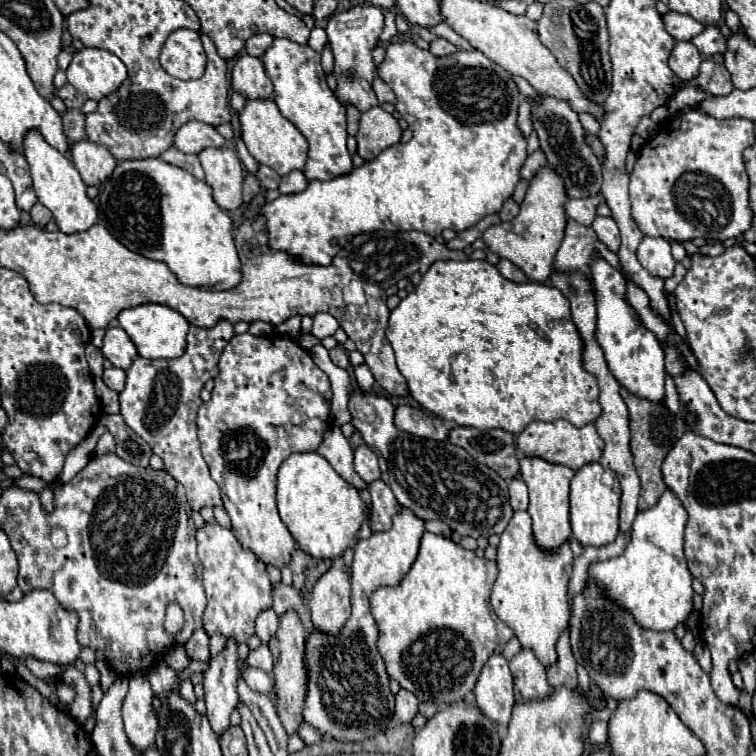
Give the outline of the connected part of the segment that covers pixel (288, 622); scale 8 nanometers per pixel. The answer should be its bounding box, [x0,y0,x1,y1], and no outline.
[269,609,307,735]

